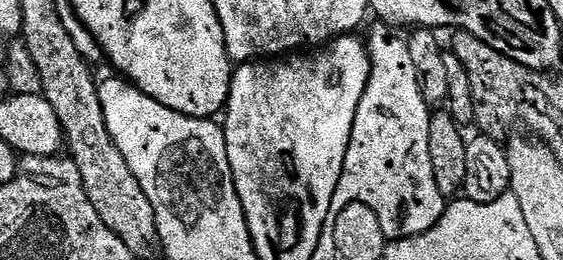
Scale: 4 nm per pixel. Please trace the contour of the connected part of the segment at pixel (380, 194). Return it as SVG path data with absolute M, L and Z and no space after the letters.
M384 22L374 25L367 35L371 74L355 110L355 126L329 214L337 216L349 204L371 206L386 241L406 240L431 230L445 213L447 200L439 194L431 170L431 109L419 94L408 39Z

